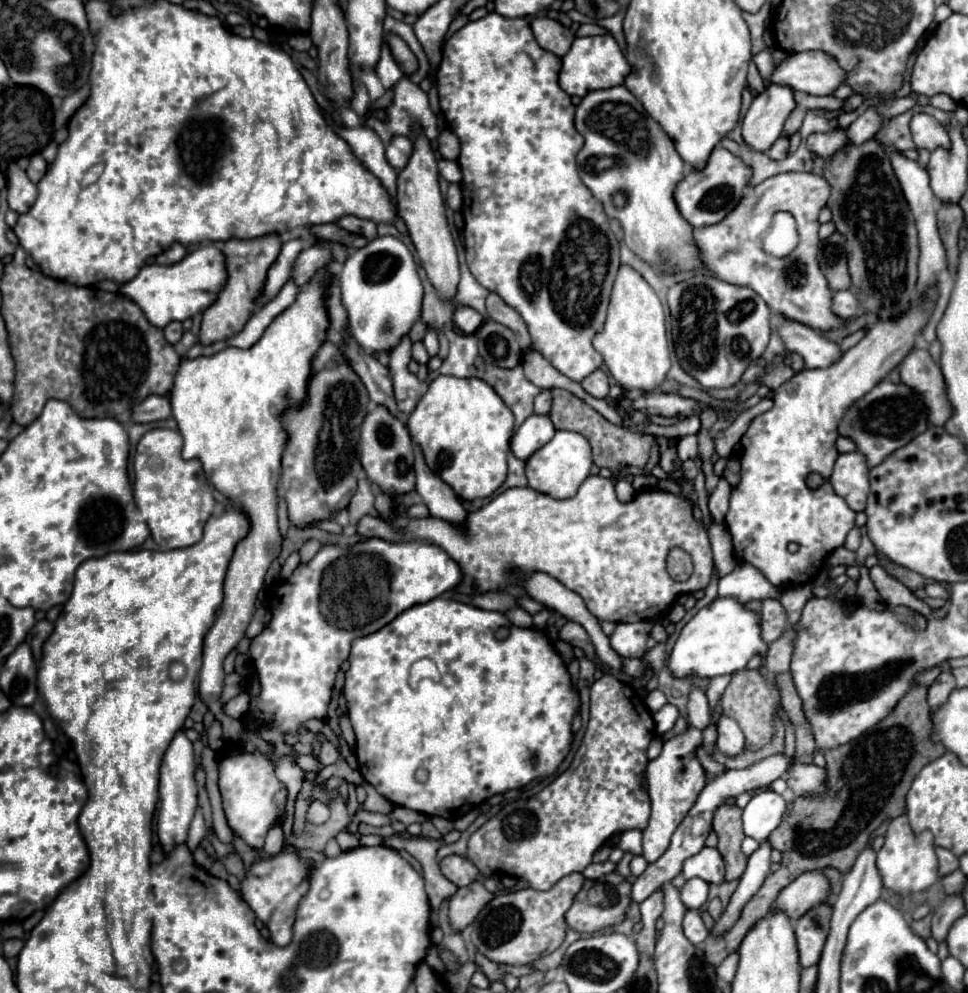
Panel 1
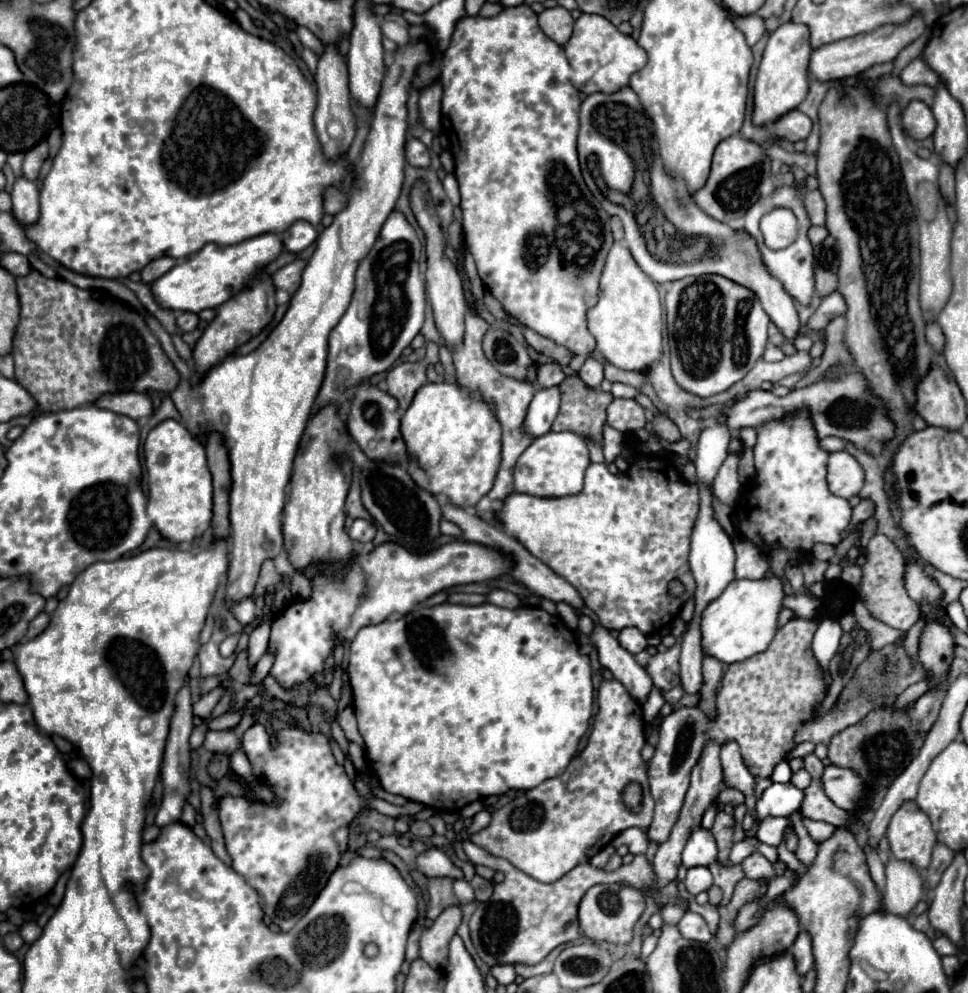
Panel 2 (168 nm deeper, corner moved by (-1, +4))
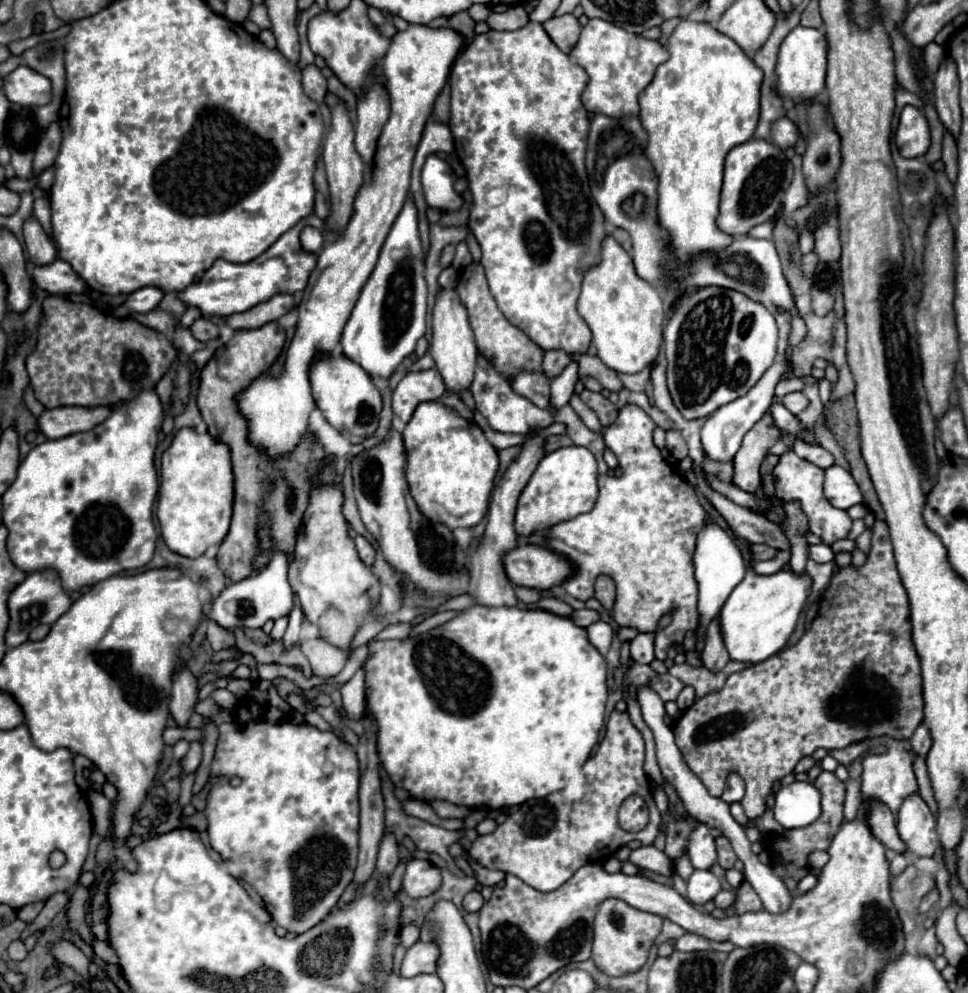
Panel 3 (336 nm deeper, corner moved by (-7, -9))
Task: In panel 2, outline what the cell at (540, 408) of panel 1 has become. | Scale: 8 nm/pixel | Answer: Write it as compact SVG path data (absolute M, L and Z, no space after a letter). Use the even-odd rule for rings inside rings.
M544 363L538 367L538 387L560 385L566 379L566 373L558 363Z

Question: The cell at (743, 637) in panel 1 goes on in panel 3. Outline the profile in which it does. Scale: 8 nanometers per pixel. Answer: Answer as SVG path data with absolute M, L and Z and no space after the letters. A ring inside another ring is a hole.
M748 568L746 578L732 590L720 612L720 634L730 660L758 664L784 648L796 628L798 616L810 592L810 578L790 570L780 570L770 576L758 576Z

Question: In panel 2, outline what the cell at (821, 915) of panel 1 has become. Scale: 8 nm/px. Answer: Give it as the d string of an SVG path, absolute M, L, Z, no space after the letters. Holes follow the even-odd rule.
M800 931L798 939L794 941L794 945L790 947L790 953L794 957L796 963L796 971L800 975L806 975L812 967L814 967L814 955L812 955L812 943L810 943L810 935L806 931Z

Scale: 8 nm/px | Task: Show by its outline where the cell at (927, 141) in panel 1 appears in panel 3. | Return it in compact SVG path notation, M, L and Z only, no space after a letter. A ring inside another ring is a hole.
M906 106L900 114L900 124L898 124L894 140L904 158L924 156L932 142L926 116L918 108Z

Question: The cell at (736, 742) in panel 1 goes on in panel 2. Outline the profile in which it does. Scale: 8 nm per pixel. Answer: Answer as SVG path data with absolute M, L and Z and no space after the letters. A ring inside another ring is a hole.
M736 743L722 745L720 761L722 761L722 773L724 773L724 781L722 783L744 793L746 811L752 815L752 819L756 823L756 797L754 797L756 779L746 769L746 765L744 765L744 761L740 757L740 747Z

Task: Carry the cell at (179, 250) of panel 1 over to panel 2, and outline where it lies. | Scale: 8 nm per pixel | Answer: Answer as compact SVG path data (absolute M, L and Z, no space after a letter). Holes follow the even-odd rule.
M158 257L158 259L154 259L152 263L148 263L144 269L142 269L142 283L146 283L146 285L150 285L152 281L156 281L158 277L162 277L166 271L170 271L172 267L176 265L176 261L172 259L172 257Z

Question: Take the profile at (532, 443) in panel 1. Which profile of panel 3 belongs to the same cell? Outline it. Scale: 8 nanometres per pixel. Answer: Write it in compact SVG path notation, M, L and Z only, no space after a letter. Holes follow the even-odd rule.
M570 362L564 368L564 372L550 382L550 386L552 386L550 408L552 410L558 410L558 408L562 408L562 406L568 404L568 400L570 400L570 396L574 392L576 380L578 380L578 368L576 368L576 362Z

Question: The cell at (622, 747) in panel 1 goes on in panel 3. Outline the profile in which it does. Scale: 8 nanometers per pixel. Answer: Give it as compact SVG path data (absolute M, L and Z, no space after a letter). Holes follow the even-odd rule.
M614 710L608 718L598 752L584 764L582 778L564 790L552 792L540 800L528 800L518 812L508 816L492 834L478 836L468 850L470 858L490 870L502 870L518 876L540 892L552 892L568 882L578 868L592 862L606 862L630 840L652 844L662 824L654 804L650 782L644 772L644 740L628 718L628 712ZM638 794L650 808L650 822L642 832L626 832L618 826L618 808L630 796Z

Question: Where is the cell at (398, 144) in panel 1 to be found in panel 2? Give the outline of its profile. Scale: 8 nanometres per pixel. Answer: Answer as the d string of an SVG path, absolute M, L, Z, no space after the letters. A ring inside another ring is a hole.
M408 139L406 143L406 159L412 167L430 167L430 153L428 153L428 147L418 141L418 139Z

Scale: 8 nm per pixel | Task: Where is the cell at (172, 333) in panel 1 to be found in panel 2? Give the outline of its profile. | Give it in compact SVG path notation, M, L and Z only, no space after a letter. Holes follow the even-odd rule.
M182 311L182 313L178 313L178 327L180 327L180 331L182 333L186 333L186 331L194 331L196 327L198 327L198 321L200 321L200 317L196 315L196 313L190 313L190 311Z

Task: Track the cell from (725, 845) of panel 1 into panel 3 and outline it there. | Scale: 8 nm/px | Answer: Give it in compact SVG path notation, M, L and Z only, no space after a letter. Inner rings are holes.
M718 836L716 838L716 848L718 848L718 864L722 868L734 868L734 862L736 862L736 854L728 842L726 836Z

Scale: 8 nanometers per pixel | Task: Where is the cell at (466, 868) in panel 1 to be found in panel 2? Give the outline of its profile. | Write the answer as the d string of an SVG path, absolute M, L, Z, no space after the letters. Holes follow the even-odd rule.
M436 847L426 849L416 857L416 871L422 873L424 877L454 877L454 879L464 877L462 869L456 867L452 859Z

